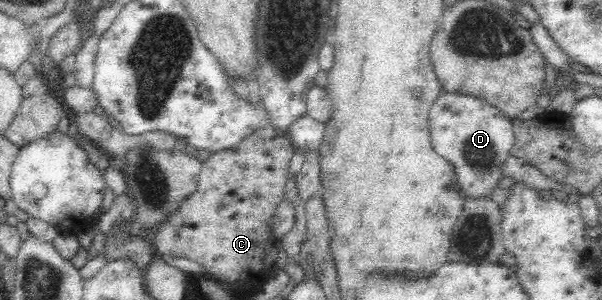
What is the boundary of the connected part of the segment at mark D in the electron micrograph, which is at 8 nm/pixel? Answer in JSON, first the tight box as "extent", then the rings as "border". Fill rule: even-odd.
{"extent":[430,93,512,199],"border":[[[440,93],[430,109],[432,149],[452,163],[456,185],[465,199],[491,199],[502,177],[502,165],[512,157],[512,120],[483,99],[459,93]]]}

